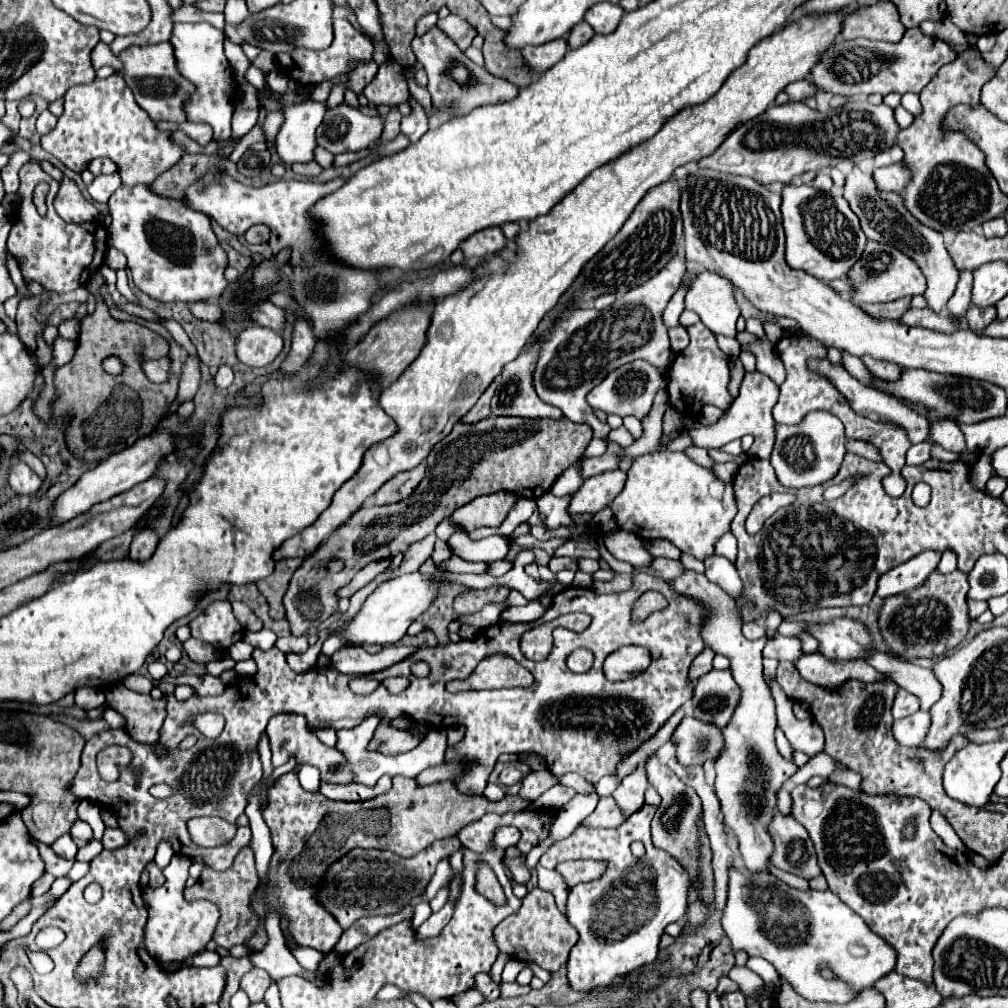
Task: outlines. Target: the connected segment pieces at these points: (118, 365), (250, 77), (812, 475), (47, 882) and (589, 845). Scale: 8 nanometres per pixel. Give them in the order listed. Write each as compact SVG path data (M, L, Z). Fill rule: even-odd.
M109 356L109 358L105 358L105 362L103 362L103 370L107 372L107 374L111 374L111 376L119 376L119 374L123 374L123 362L117 358L117 356Z
M251 64L249 68L247 68L247 72L245 72L245 78L247 78L247 82L251 82L253 86L257 86L259 90L263 88L263 74L261 74L261 70L255 66L255 64Z
M813 412L803 418L797 426L781 426L777 424L775 448L771 452L771 466L779 482L787 488L803 488L815 486L831 480L845 456L845 432L837 416L829 412Z
M43 874L35 884L33 884L33 894L35 896L39 896L39 894L45 894L49 888L51 888L51 884L55 882L55 878L51 876L51 874Z
M645 804L617 828L591 828L581 822L571 836L553 842L539 860L543 868L555 868L555 864L563 860L591 858L607 862L607 870L601 878L577 884L569 890L567 916L579 932L579 940L567 960L567 978L575 990L587 992L605 986L617 976L653 962L665 928L687 914L687 894L693 888L693 878L671 854L653 846L651 820L655 812L657 806ZM633 840L645 844L647 854L643 858L633 856L629 848ZM635 892L643 892L643 896Z

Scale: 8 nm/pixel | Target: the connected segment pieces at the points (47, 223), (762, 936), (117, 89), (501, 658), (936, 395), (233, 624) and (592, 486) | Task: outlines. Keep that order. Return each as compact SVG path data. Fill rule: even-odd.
M37 162L25 164L19 172L19 178L21 178L21 186L19 186L17 194L19 194L21 202L15 208L15 216L13 216L15 222L13 222L11 232L9 232L7 250L11 254L21 256L23 278L31 278L31 280L43 284L45 290L49 290L49 292L69 292L69 290L75 290L79 286L85 286L87 280L91 278L91 274L95 270L99 270L103 260L105 260L105 252L107 252L105 228L103 226L99 228L99 234L101 234L99 240L103 246L103 256L95 256L95 252L97 252L97 244L95 244L97 228L93 228L93 232L89 232L85 224L67 224L53 210L53 198L59 190L59 182L53 180L47 172L43 172ZM41 180L51 184L49 196L47 196L47 206L49 206L47 216L39 216L35 206L33 206L33 200L31 200L33 186Z
M729 870L729 898L721 924L733 944L733 950L745 950L749 956L761 956L771 962L777 972L785 976L785 980L811 1002L849 1002L853 994L873 986L877 978L889 974L897 962L897 952L879 934L873 934L865 920L861 920L859 914L845 906L845 902L841 902L831 890L801 892L763 872L745 878L739 870ZM819 964L827 964L841 980L825 980L817 972Z
M115 72L109 78L95 78L89 84L77 84L65 94L65 112L53 132L41 136L41 148L75 172L83 172L93 158L107 156L117 164L123 184L133 186L153 182L161 172L181 160L185 148L173 142L171 134L173 132L163 132L155 126L145 110L137 106L125 76Z
M497 653L486 657L475 668L469 680L451 680L449 692L471 690L471 688L503 688L503 686L529 686L533 676L519 666L513 658Z
M903 370L899 382L879 382L879 390L889 390L899 398L921 402L931 410L929 420L941 420L947 416L959 422L973 424L973 422L983 422L989 418L1003 416L1007 410L1007 392L1001 390L999 386L993 386L991 382L977 382L973 378L943 376L927 370Z
M213 600L195 620L189 622L191 636L217 648L229 648L243 638L243 626L237 622L229 600Z
M623 470L603 472L593 478L587 478L581 490L569 502L569 514L597 514L607 508L613 498L623 490L627 474Z

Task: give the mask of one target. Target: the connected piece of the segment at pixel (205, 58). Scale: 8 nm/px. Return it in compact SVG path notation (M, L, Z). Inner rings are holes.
M175 24L171 44L175 48L179 72L197 86L197 92L185 102L187 118L193 122L207 122L217 140L231 140L231 114L233 102L233 70L223 54L225 34L209 24Z

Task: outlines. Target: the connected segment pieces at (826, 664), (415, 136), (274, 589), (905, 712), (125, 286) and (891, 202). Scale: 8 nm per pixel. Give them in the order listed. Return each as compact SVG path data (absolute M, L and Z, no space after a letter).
M803 654L795 666L807 682L825 686L825 690L833 690L833 686L839 686L849 678L865 682L879 678L879 672L867 662L829 662L823 654Z
M411 97L409 104L413 112L401 120L400 131L409 136L411 143L417 142L429 128L429 118L421 105Z
M287 558L275 564L273 574L269 574L269 578L261 578L261 582L257 582L259 592L267 598L269 604L269 616L273 620L283 620L285 618L285 608L283 608L283 596L285 590L289 588L291 576L293 572L301 566L301 558Z
M897 690L897 696L895 696L895 704L893 704L893 716L899 718L907 718L909 714L917 712L919 710L919 702L917 702L917 696L909 694L907 690Z
M119 270L116 272L116 274L117 274L116 287L118 291L122 294L122 296L126 297L127 301L135 305L138 305L137 298L129 287L126 271Z
M857 164L845 178L843 198L849 202L851 210L861 220L861 228L869 240L877 240L881 244L895 246L917 262L917 266L923 270L927 278L927 290L925 290L927 306L933 308L935 312L941 312L947 300L951 298L951 294L955 292L955 284L959 276L959 270L953 266L953 260L949 258L949 252L943 244L941 232L929 230L929 226L921 226L921 222L917 222L917 218L913 218L909 210L905 210L905 202L901 194L881 194L881 190L877 190L873 182L873 176L861 172Z

